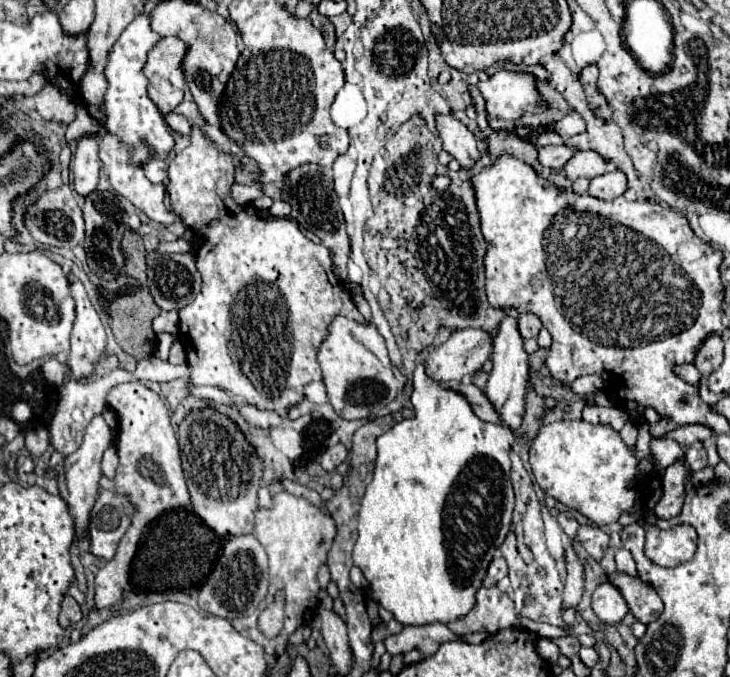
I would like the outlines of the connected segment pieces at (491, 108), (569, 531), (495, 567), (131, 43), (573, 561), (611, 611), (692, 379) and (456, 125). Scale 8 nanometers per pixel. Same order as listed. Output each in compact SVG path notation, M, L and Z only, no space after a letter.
M500 70L480 80L478 90L486 100L486 112L492 118L520 118L530 102L544 104L536 92L536 78L524 72Z
M560 512L560 514L558 514L558 524L562 526L562 530L566 532L566 536L568 536L570 540L576 538L576 532L578 532L580 524L576 522L576 518L574 518L570 512Z
M496 556L494 560L489 564L488 574L484 578L484 586L496 586L504 576L508 574L508 566L506 566L506 560L502 556Z
M140 12L136 20L126 26L126 30L120 34L120 38L114 42L108 54L108 64L104 68L108 88L102 104L100 106L84 104L92 118L96 120L104 118L106 130L132 150L132 162L138 166L146 164L150 160L150 154L154 154L154 158L158 160L166 160L170 150L174 148L174 138L168 130L168 124L146 92L148 78L142 72L146 56L158 44L158 40L160 36L150 28L150 14Z
M572 546L566 548L566 586L562 594L562 610L576 608L584 590L584 568Z
M608 582L600 584L594 590L594 594L592 594L592 610L606 624L618 624L628 614L628 606L624 604L624 598Z
M682 364L682 366L676 366L676 376L680 376L684 382L694 384L694 386L700 382L700 372L696 370L694 364Z
M438 114L438 132L444 142L444 150L452 154L462 168L470 170L480 160L476 136L452 114Z

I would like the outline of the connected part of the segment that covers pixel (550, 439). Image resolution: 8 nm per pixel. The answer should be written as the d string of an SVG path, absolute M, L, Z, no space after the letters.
M584 420L552 422L542 426L530 446L530 464L542 490L558 502L582 512L594 524L616 522L622 512L636 512L642 490L636 482L638 468L634 450L610 426L592 426Z

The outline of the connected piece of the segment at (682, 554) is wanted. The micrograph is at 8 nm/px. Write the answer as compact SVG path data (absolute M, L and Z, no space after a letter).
M642 520L640 524L644 524L644 528L648 528L644 552L646 552L646 556L648 556L652 562L656 562L656 564L660 564L660 566L676 566L676 564L688 562L688 560L694 556L698 537L692 526L684 524L674 526L674 528L670 528L670 530L660 530L658 526L646 524L644 520Z

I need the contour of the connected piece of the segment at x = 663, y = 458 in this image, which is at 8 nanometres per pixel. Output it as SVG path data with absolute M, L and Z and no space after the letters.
M652 438L650 441L652 458L656 468L666 470L678 460L684 460L684 450L678 442L668 440L668 438Z

